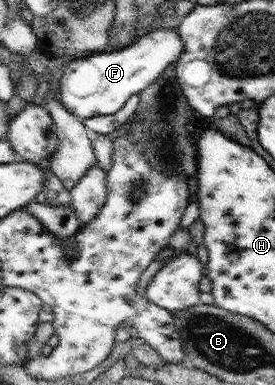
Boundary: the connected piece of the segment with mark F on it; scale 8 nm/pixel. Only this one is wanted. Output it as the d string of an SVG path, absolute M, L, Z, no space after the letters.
M178 26L160 27L135 43L118 51L101 51L83 58L69 59L62 69L60 101L64 107L83 121L98 115L116 113L135 93L150 87L166 67L174 67L184 53Z

